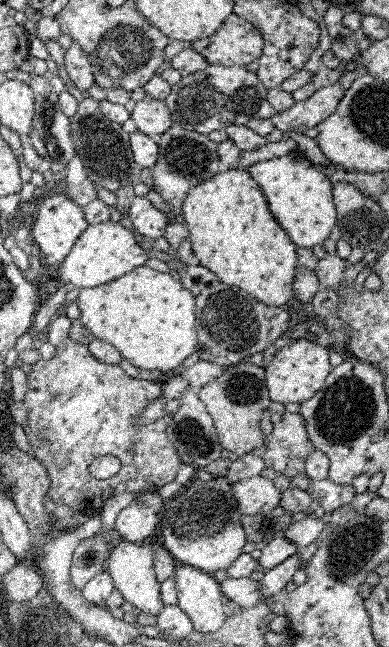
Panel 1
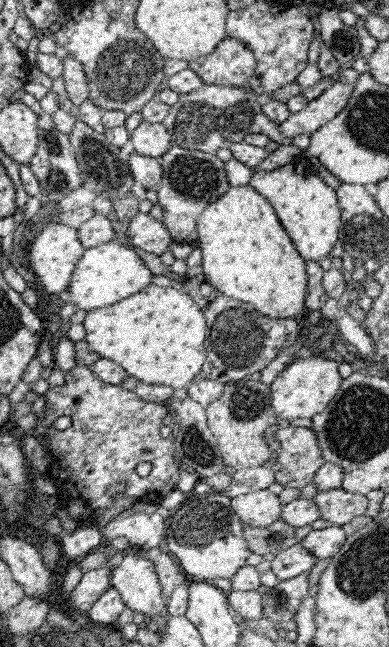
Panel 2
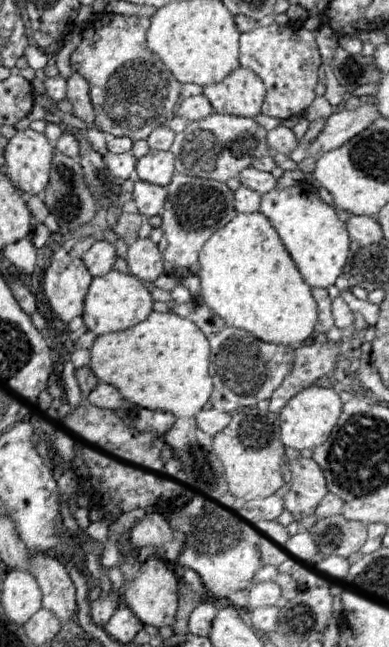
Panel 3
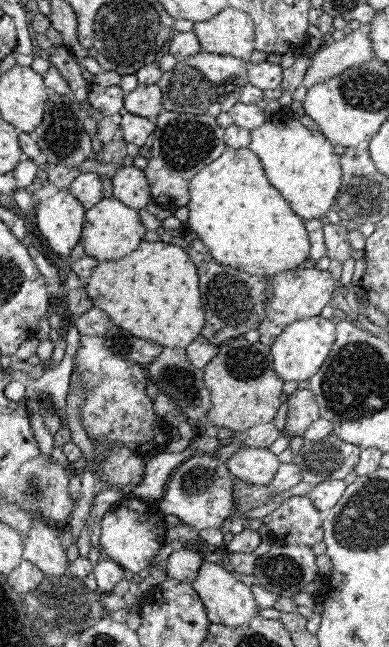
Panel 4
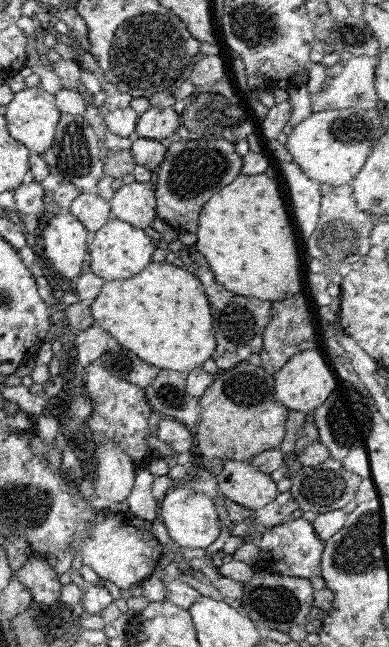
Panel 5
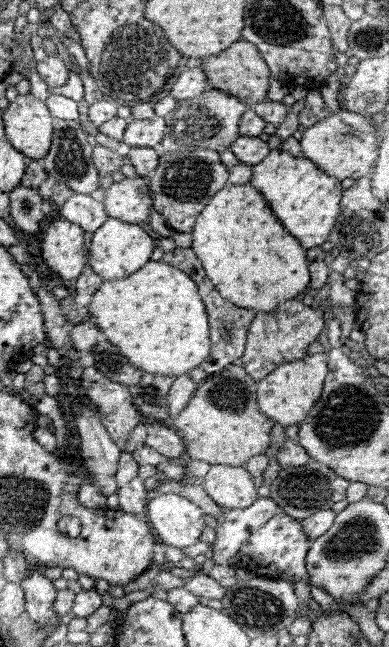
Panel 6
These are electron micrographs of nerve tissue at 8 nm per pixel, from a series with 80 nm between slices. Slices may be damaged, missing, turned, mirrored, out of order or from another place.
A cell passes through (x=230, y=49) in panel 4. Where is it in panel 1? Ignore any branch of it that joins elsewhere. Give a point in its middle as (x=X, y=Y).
(x=237, y=44)

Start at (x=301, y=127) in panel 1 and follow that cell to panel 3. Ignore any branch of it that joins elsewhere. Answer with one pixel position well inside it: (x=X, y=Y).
(x=341, y=128)

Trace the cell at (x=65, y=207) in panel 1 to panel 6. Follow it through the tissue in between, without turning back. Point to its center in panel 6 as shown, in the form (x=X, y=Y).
(x=62, y=245)

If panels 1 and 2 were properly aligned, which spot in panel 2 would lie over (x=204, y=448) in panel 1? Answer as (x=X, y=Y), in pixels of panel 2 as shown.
(x=210, y=463)

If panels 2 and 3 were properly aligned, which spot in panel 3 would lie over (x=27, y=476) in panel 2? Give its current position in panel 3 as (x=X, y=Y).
(x=48, y=478)

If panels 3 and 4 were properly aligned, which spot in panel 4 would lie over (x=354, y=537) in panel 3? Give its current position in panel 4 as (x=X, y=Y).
(x=349, y=461)

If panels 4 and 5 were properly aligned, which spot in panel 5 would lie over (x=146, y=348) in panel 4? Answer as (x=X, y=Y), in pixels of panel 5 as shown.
(x=151, y=369)

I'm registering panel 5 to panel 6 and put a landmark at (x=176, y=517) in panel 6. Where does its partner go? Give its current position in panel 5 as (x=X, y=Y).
(x=187, y=515)

